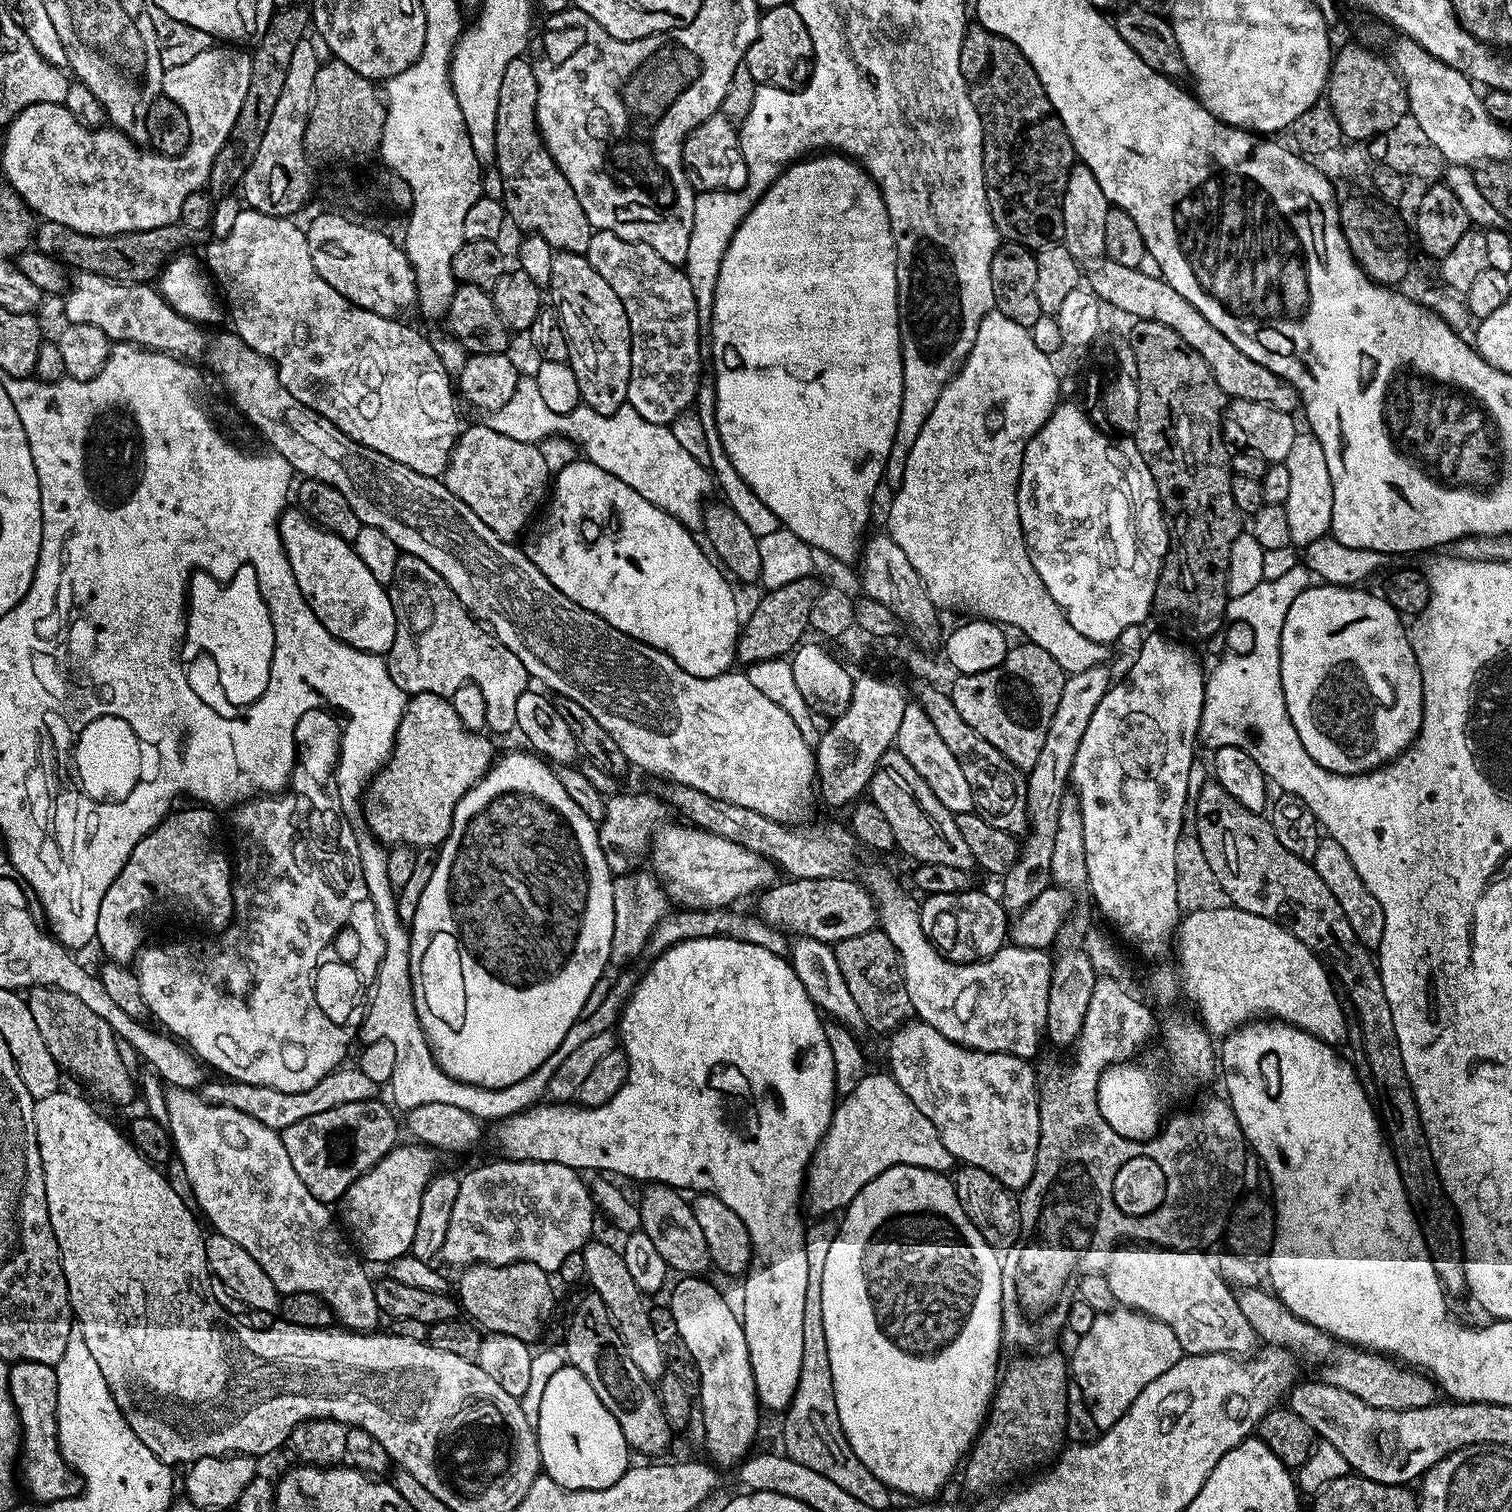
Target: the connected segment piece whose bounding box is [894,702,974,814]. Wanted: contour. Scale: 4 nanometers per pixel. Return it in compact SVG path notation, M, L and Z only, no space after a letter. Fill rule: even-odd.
M910 702L906 706L906 714L902 714L902 726L898 726L898 738L894 745L895 751L900 752L918 770L918 774L934 790L934 798L946 806L954 814L959 812L973 811L974 805L970 786L966 783L966 778L962 775L962 766L958 766L958 758L942 742L942 737L938 735L938 730L934 730L934 722L926 714L926 710L915 702Z

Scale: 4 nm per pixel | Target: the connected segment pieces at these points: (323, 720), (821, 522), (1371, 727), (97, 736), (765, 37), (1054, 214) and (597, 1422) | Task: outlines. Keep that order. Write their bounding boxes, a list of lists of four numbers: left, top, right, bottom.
[[292,701,356,798],[710,154,904,564],[1279,582,1424,776],[78,718,138,808],[744,2,812,90],[960,22,1078,250],[534,1366,630,1492]]

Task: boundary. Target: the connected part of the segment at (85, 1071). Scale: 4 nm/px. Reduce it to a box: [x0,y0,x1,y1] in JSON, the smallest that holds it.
[26,987,136,1104]

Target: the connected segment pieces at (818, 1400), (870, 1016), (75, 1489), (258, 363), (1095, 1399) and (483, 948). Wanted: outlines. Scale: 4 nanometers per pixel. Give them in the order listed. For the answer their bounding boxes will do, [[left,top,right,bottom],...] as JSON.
[[783,1218,894,1510],[834,930,913,1034],[8,1360,82,1504],[206,331,817,826],[1070,1306,1182,1430],[408,751,614,1088]]

